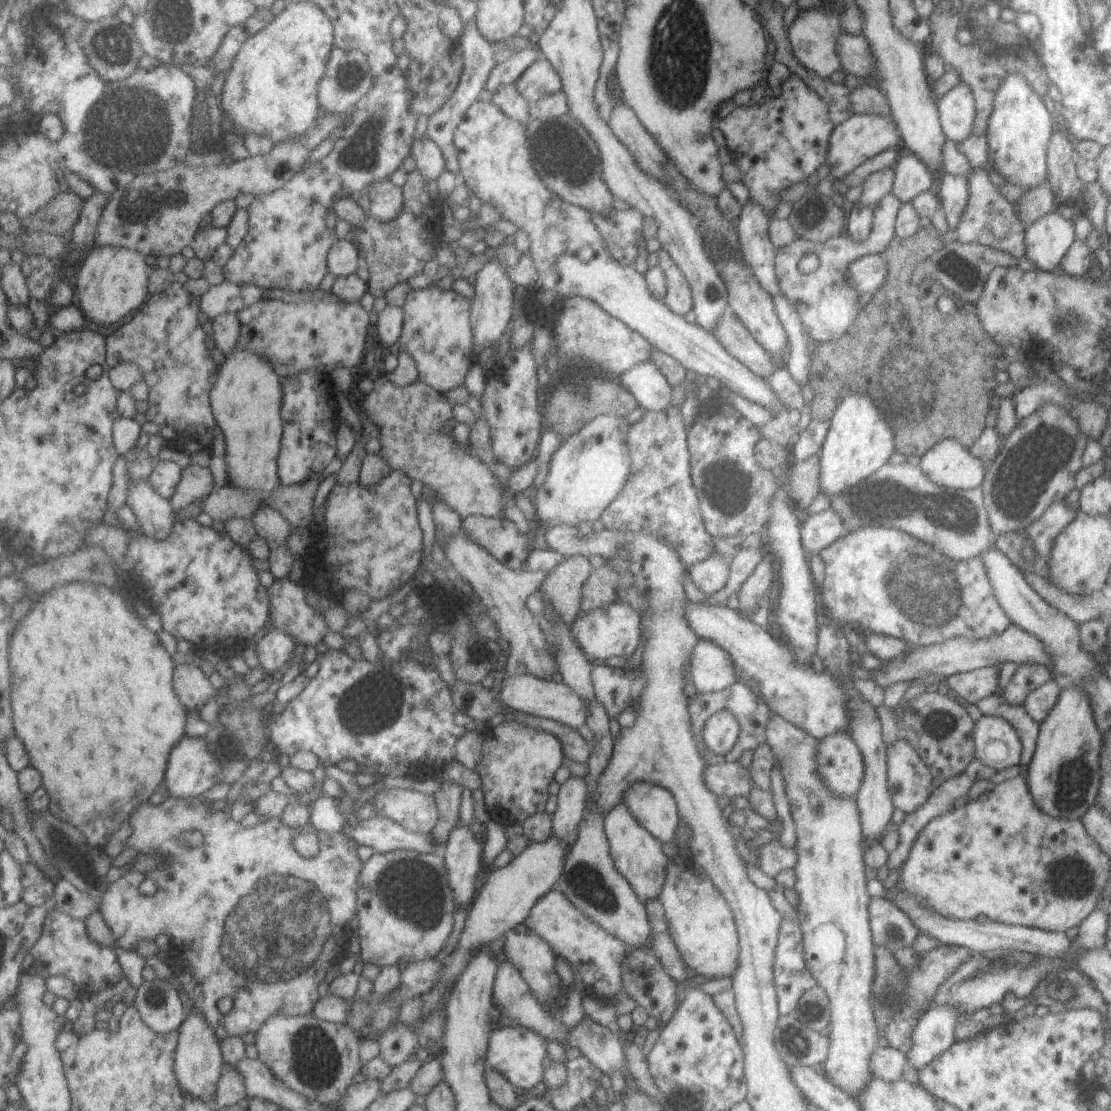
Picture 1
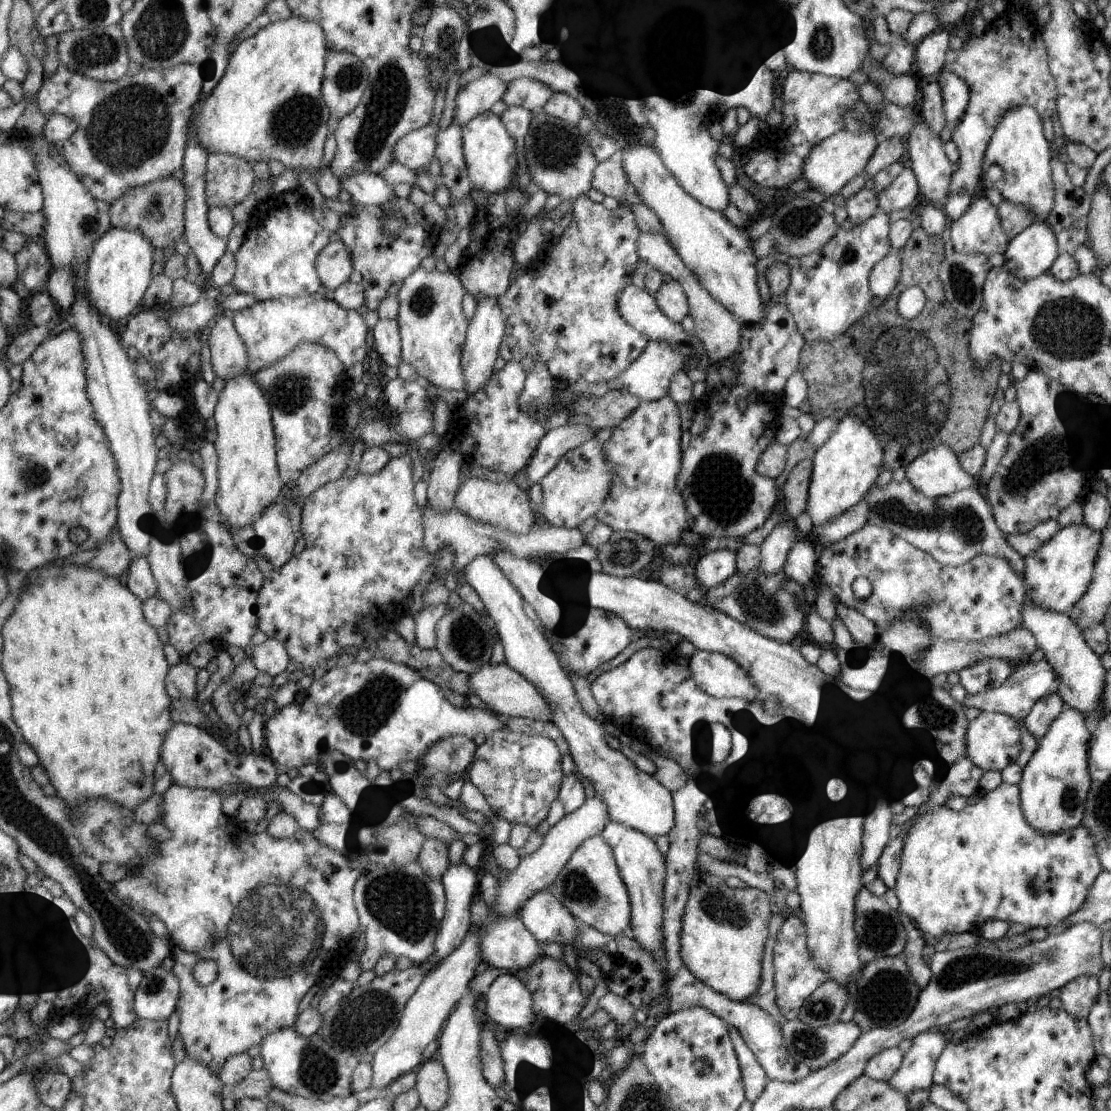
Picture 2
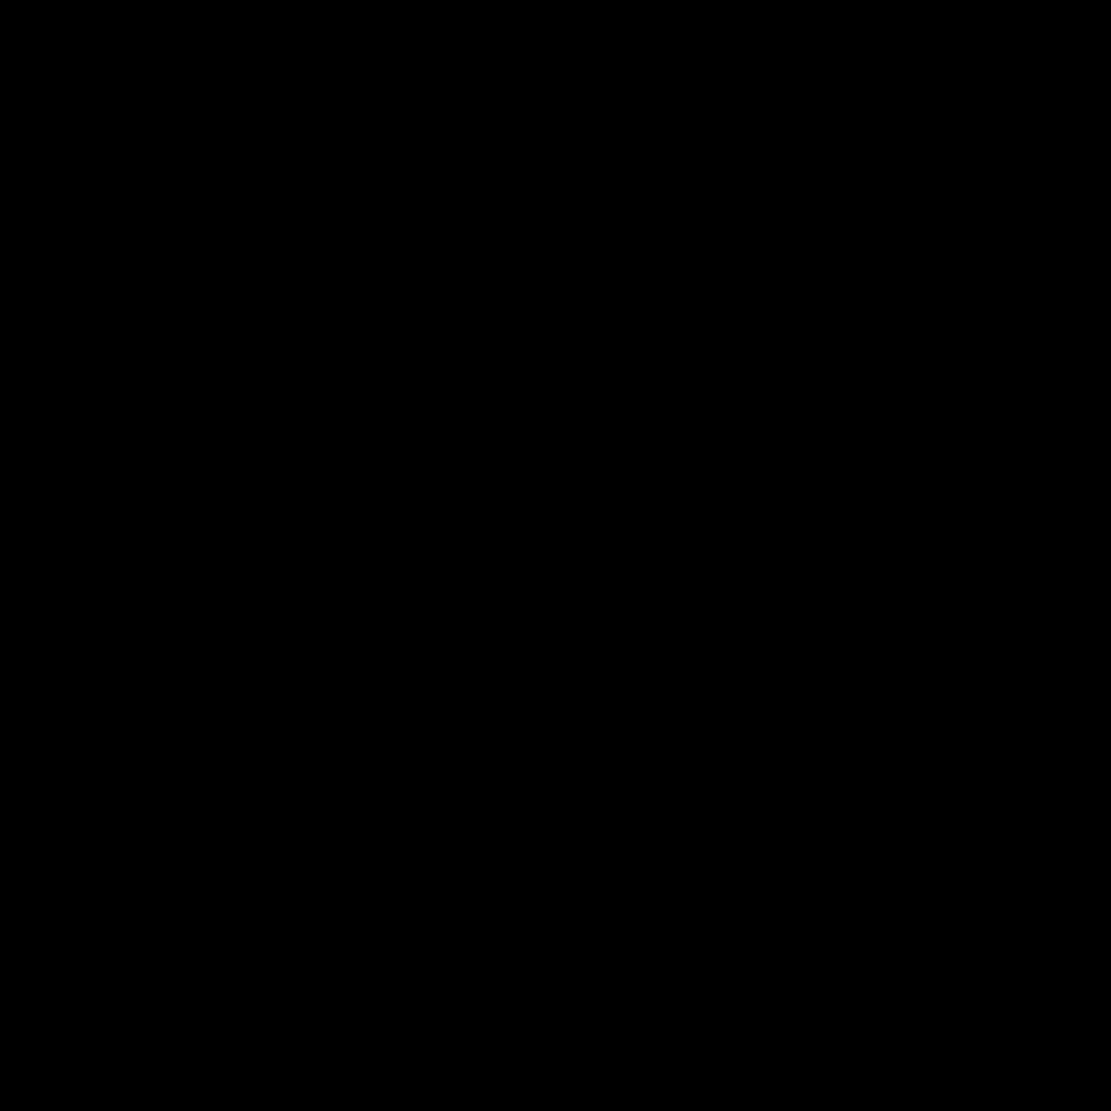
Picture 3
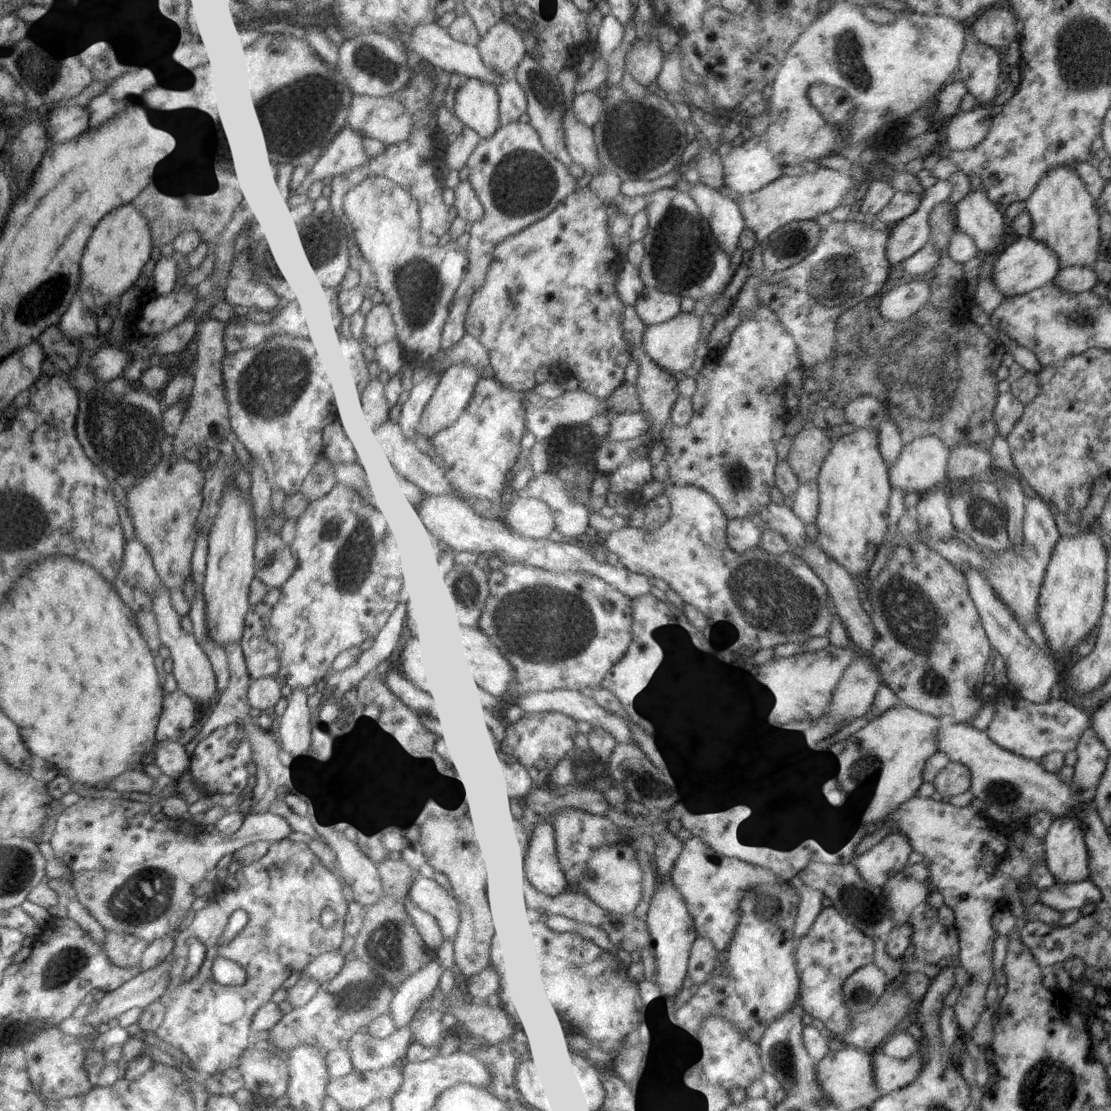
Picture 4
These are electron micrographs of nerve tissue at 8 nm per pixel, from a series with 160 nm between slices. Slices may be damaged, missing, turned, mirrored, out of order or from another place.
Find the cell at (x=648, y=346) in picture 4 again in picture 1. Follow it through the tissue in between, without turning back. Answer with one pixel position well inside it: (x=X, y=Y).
(x=644, y=381)

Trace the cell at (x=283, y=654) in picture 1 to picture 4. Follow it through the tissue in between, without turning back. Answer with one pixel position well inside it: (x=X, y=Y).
(x=264, y=694)

